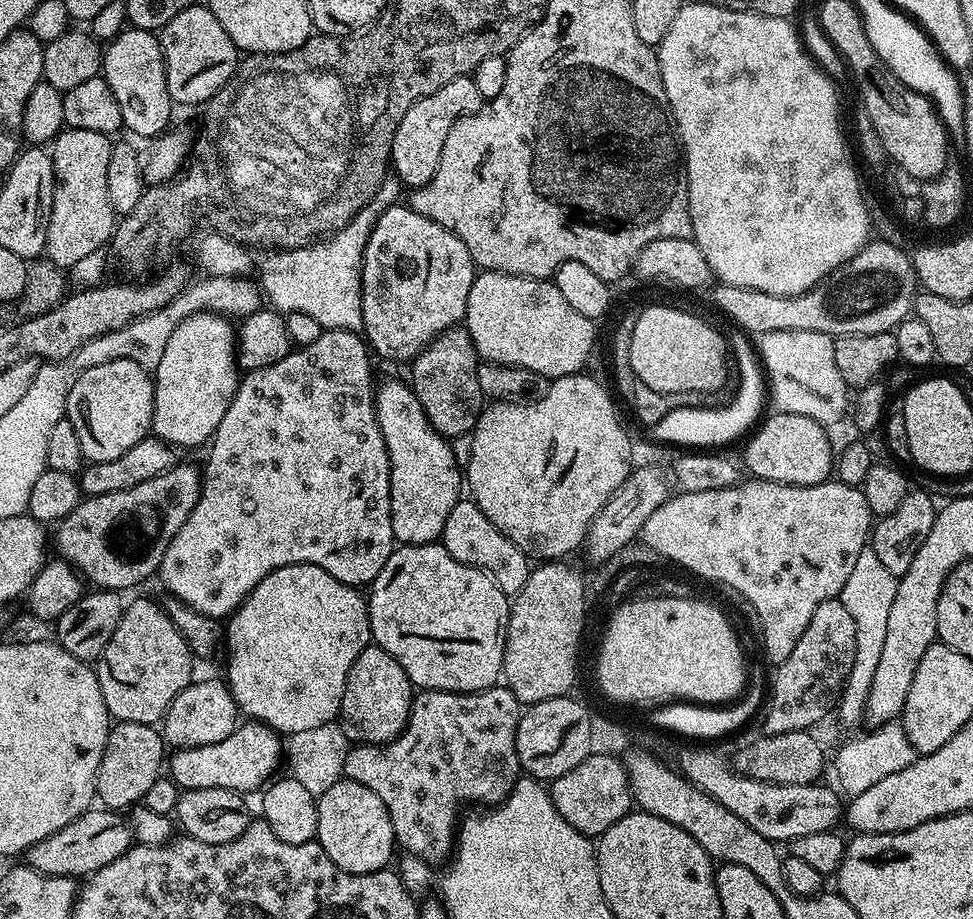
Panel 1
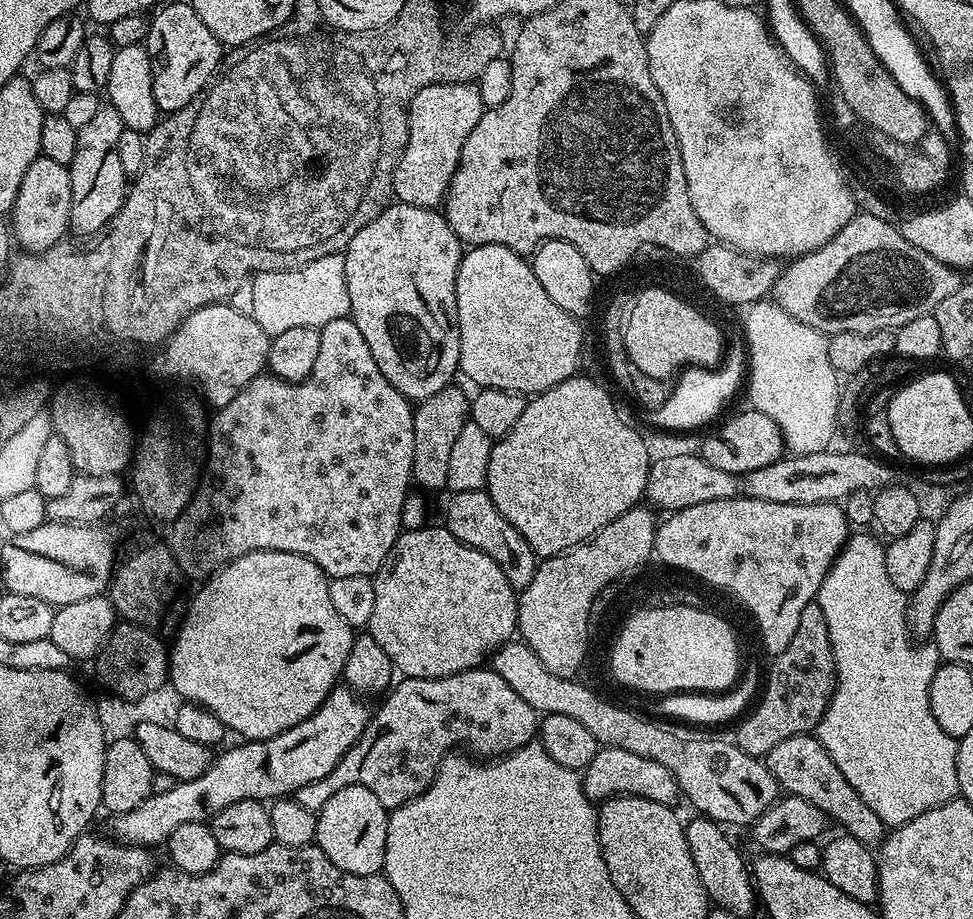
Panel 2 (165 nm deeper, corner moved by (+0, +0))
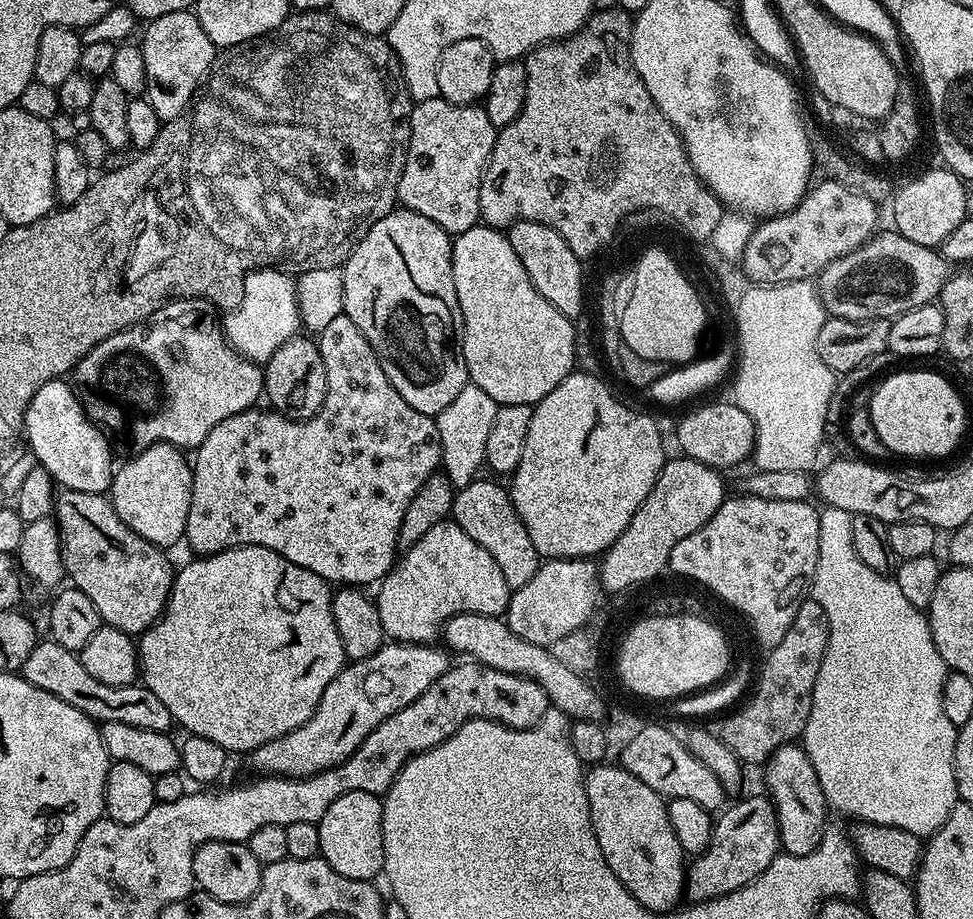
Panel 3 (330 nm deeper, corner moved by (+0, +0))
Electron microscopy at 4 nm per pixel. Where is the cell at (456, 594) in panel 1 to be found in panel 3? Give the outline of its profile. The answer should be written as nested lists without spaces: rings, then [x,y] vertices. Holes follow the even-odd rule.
[[[449,518],[438,522],[438,526],[430,526],[414,546],[403,549],[402,555],[393,564],[384,579],[379,581],[375,589],[374,599],[378,618],[382,618],[382,630],[389,641],[401,644],[432,644],[441,635],[443,626],[454,614],[477,612],[487,616],[503,617],[508,611],[510,589],[506,578],[502,578],[502,570],[498,570],[498,562],[462,530],[455,520]]]

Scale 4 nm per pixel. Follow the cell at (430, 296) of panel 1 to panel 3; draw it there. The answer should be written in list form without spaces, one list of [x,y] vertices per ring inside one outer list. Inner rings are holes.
[[[400,206],[370,226],[368,233],[360,239],[360,245],[342,265],[343,315],[350,317],[354,326],[362,330],[394,390],[398,390],[414,410],[433,418],[446,409],[470,382],[460,329],[458,294],[454,290],[452,241],[453,237],[444,232],[442,226]]]

